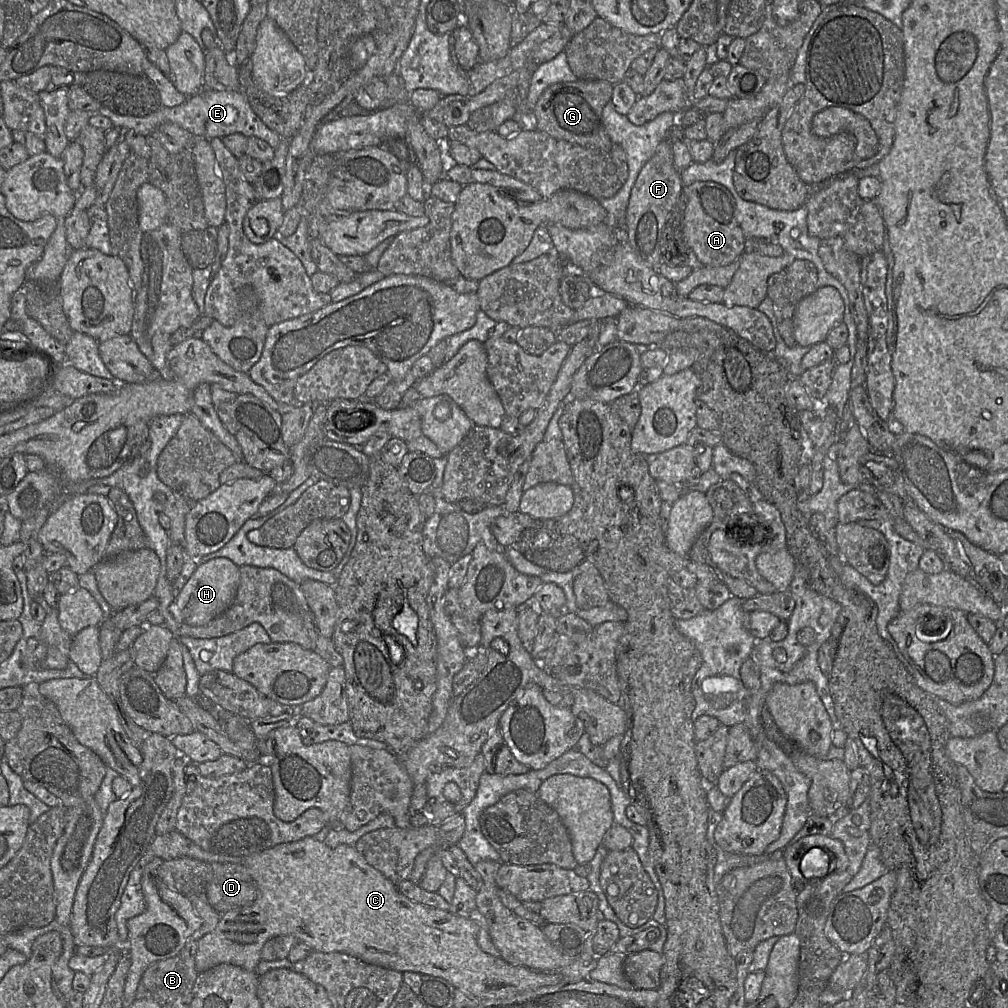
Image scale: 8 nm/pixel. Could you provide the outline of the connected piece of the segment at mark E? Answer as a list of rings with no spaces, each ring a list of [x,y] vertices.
[[[202,90],[194,96],[188,97],[186,102],[176,107],[161,107],[158,111],[145,118],[118,115],[102,106],[98,114],[109,118],[115,127],[149,136],[163,123],[170,122],[180,126],[199,138],[211,140],[223,138],[234,133],[241,133],[247,138],[258,137],[276,149],[282,137],[270,129],[261,118],[252,110],[252,107],[241,91],[234,90]]]

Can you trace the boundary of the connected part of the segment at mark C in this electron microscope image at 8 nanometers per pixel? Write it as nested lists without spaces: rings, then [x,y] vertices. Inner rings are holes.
[[[308,836],[295,842],[278,844],[264,851],[251,854],[242,860],[242,864],[247,868],[252,879],[254,880],[257,886],[258,895],[255,901],[250,906],[235,908],[231,911],[221,914],[220,921],[216,929],[213,932],[204,935],[199,940],[195,958],[195,967],[199,974],[220,964],[233,964],[243,968],[244,970],[256,972],[257,965],[261,961],[261,950],[264,944],[268,940],[280,935],[292,935],[296,937],[299,942],[308,944],[313,949],[313,951],[324,953],[347,953],[349,955],[357,957],[364,962],[382,966],[387,969],[400,972],[417,972],[443,978],[451,983],[456,989],[461,989],[464,992],[469,992],[478,997],[480,1000],[510,997],[523,991],[558,984],[563,979],[562,975],[559,972],[541,972],[531,970],[523,966],[512,965],[506,962],[500,956],[496,957],[484,952],[479,947],[477,942],[477,935],[479,932],[479,926],[477,922],[450,911],[426,906],[407,898],[398,890],[397,886],[394,883],[387,879],[378,870],[369,865],[365,861],[363,856],[352,845],[341,844],[337,847],[331,848],[324,844],[323,841],[318,841],[315,840],[313,836]]]

